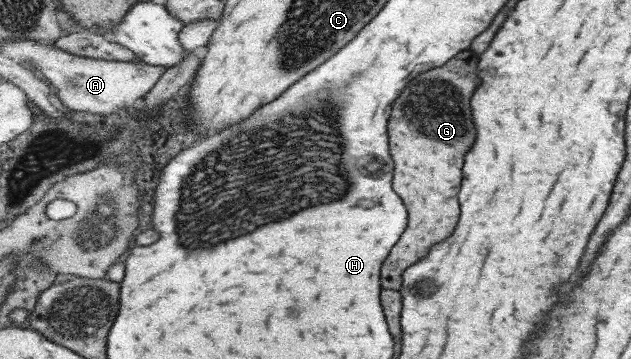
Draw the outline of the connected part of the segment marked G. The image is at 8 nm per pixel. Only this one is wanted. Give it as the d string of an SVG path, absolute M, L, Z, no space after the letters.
M471 49L460 52L444 66L438 66L428 72L418 74L410 84L404 88L399 100L395 102L395 109L390 120L390 134L392 134L392 156L396 160L396 178L394 186L400 198L408 202L410 212L410 226L404 232L404 238L396 244L396 250L392 250L392 258L384 264L384 288L400 291L403 285L403 274L418 264L422 258L426 258L432 250L432 246L444 242L452 236L458 218L460 218L460 202L458 192L462 186L462 168L464 158L470 152L470 148L476 142L475 119L472 116L471 100L476 89L482 84L479 75L479 56Z

